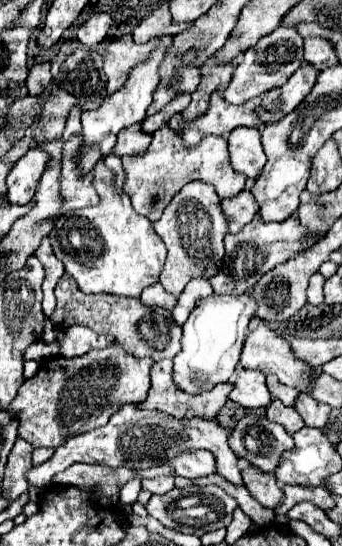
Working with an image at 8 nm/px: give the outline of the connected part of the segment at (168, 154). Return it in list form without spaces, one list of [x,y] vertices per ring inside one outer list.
[[[161,127],[159,131],[155,131],[153,143],[145,155],[123,157],[123,171],[123,191],[131,197],[135,211],[151,221],[157,221],[157,217],[163,215],[163,209],[171,203],[171,197],[175,197],[175,193],[179,193],[179,189],[191,181],[205,181],[215,185],[217,195],[223,199],[239,195],[245,189],[247,181],[247,177],[231,167],[227,141],[223,137],[207,135],[203,137],[203,143],[187,147],[183,145],[183,141],[179,141],[171,127]]]

